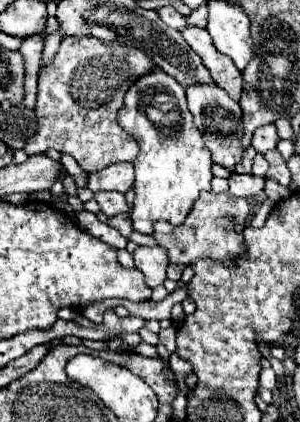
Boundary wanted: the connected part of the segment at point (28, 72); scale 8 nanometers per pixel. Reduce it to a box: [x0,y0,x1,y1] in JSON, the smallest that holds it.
[21,38,43,110]

